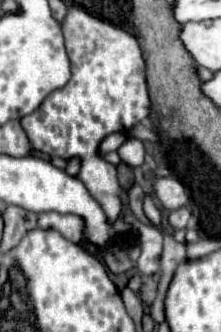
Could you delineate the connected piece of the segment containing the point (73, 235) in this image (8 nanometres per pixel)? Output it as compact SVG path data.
M47 211L47 213L39 213L39 227L57 229L65 239L79 243L85 231L85 221L79 215L61 215L55 211Z

